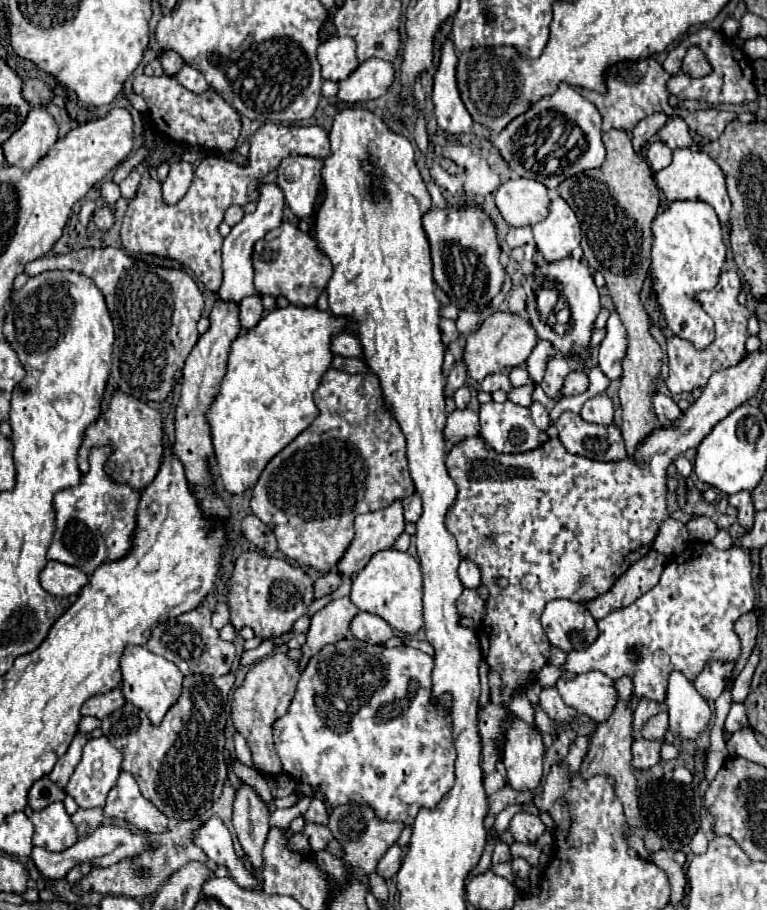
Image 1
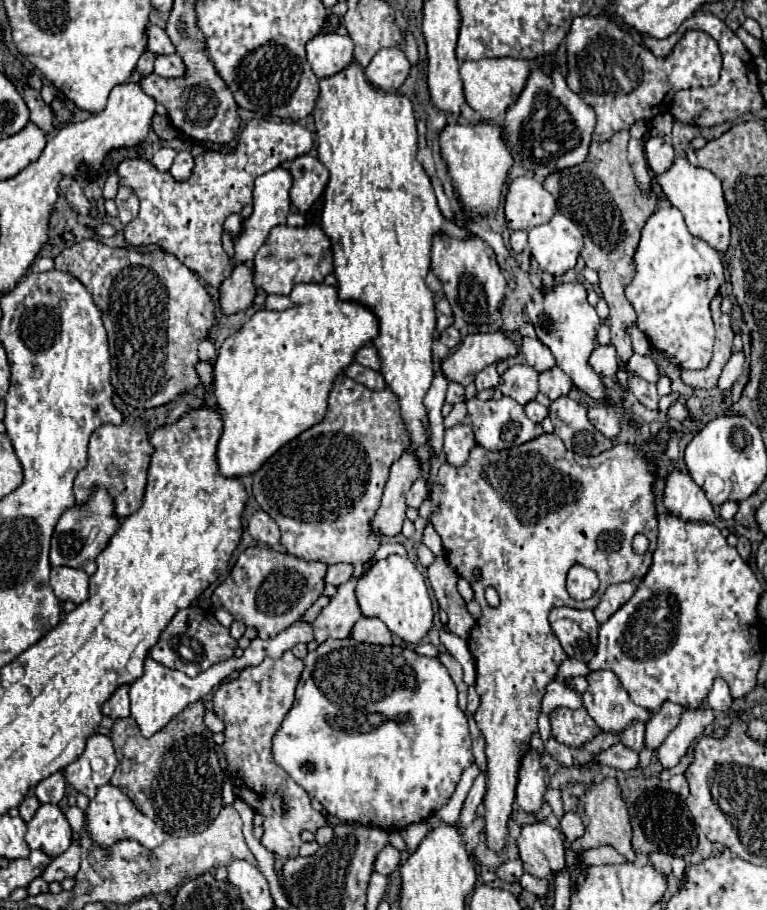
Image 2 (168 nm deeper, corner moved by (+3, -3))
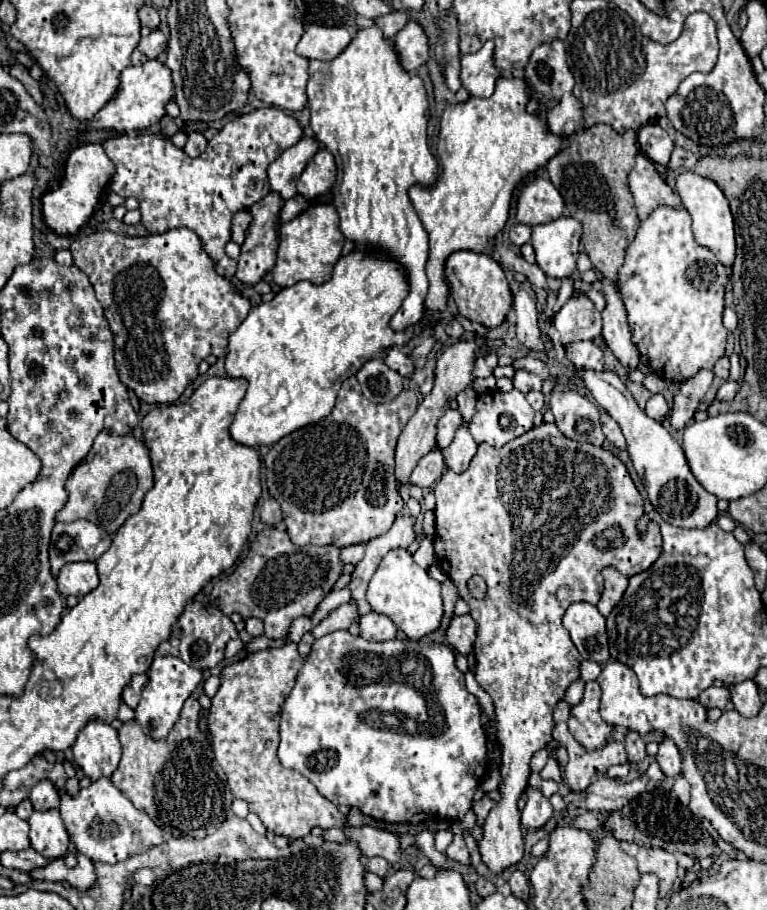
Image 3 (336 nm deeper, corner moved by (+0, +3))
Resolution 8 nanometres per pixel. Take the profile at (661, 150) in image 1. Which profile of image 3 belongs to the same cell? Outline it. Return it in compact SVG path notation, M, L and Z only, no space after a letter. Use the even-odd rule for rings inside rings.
M659 124L641 126L641 130L637 132L637 140L639 140L639 148L643 154L647 154L653 162L667 166L669 156L675 146L669 134Z

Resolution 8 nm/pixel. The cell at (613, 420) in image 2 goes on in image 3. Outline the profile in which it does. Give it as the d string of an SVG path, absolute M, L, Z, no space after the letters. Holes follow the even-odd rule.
M601 412L601 426L603 426L603 434L605 434L605 438L607 438L615 448L619 448L619 450L625 450L625 448L627 448L619 424L617 424L607 412Z

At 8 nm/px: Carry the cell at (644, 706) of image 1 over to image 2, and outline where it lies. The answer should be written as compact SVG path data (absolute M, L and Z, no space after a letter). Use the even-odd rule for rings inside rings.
M634 720L630 722L622 732L620 732L620 740L624 746L632 748L632 750L642 750L644 748L644 726L646 722L642 720Z

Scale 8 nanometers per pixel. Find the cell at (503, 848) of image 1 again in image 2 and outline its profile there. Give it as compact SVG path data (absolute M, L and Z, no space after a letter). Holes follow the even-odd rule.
M516 858L516 860L506 860L506 862L500 864L498 870L496 870L496 876L502 878L504 882L514 882L514 880L518 880L522 874L524 874L524 866L522 866L522 860L520 860L520 858Z

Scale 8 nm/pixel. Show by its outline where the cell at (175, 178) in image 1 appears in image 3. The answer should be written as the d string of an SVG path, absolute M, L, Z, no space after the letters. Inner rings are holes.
M191 132L183 150L185 150L187 156L193 156L195 158L195 156L203 154L205 148L207 148L207 138L201 132Z

